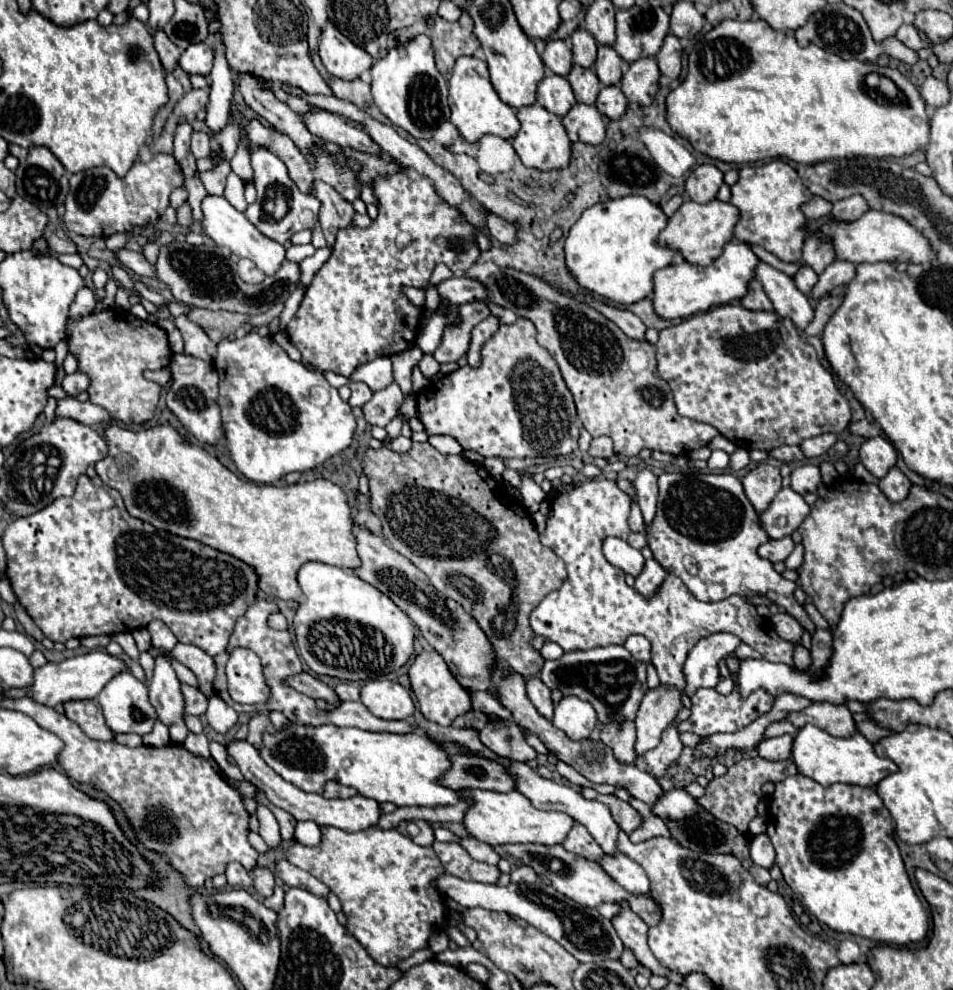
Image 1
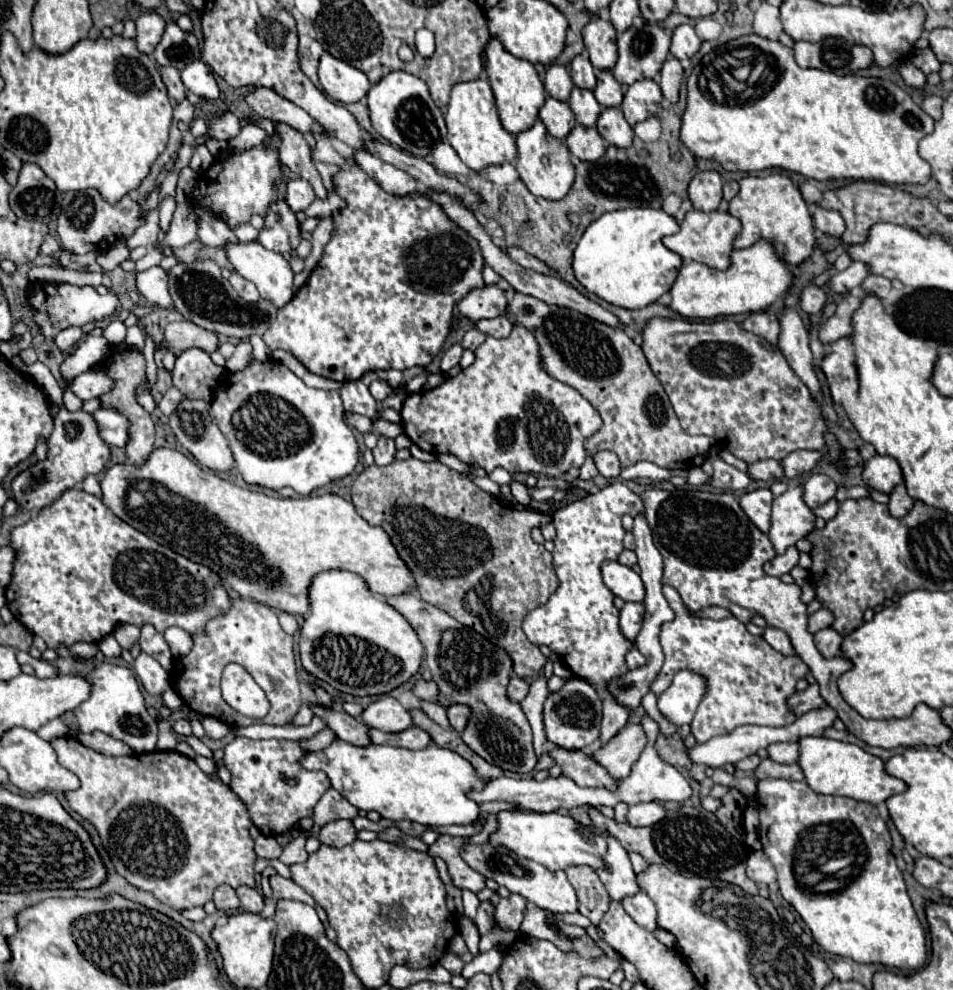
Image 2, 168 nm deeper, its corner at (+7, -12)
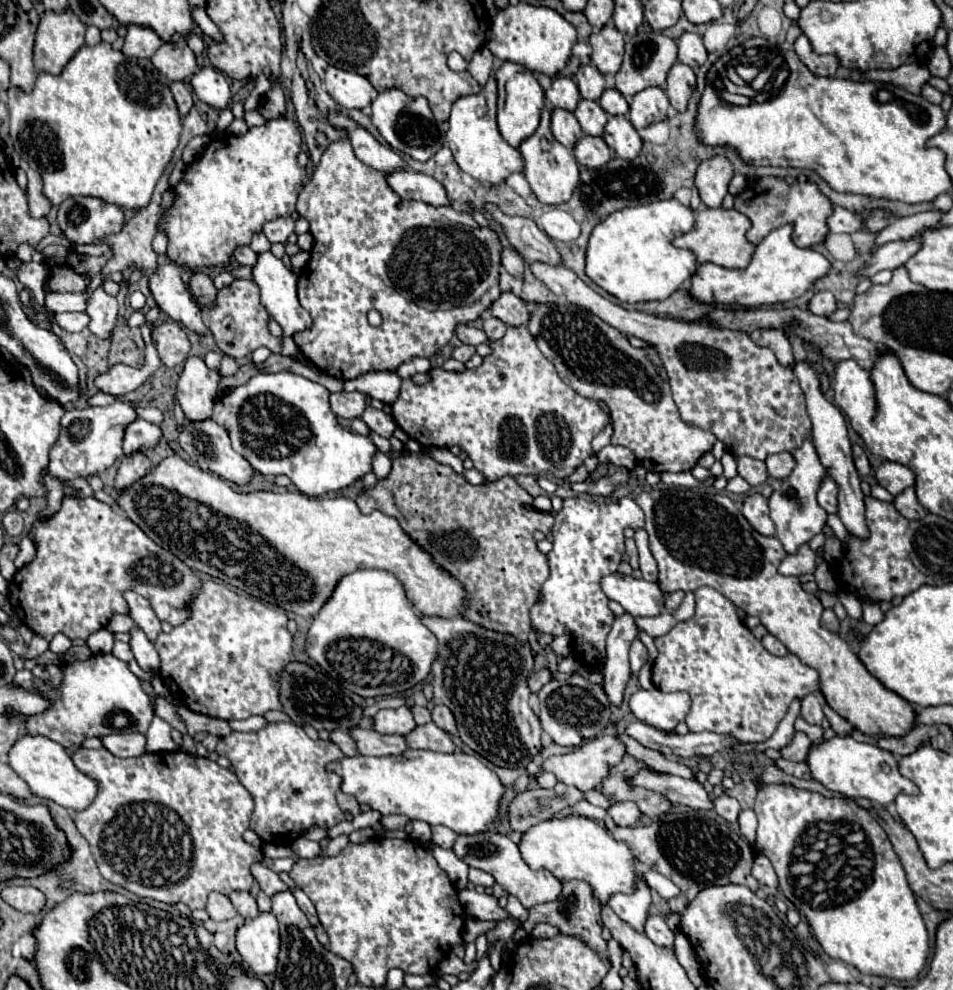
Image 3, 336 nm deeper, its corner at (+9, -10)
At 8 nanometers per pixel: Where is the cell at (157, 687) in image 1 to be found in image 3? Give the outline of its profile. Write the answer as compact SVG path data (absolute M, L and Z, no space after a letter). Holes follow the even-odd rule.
M134 627L130 635L132 635L130 647L132 647L132 653L134 653L138 665L140 665L146 673L150 673L152 677L158 677L160 657L158 657L158 653L156 653L154 645L146 639L146 635L144 635L138 627Z

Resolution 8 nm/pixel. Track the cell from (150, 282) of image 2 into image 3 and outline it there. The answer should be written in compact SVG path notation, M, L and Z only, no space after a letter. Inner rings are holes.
M160 265L150 273L150 291L158 307L174 321L196 333L206 333L200 309L194 305L176 265Z

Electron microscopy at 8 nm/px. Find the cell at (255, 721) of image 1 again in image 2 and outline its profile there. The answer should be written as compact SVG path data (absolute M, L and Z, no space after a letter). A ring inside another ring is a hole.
M236 737L234 741L230 741L224 747L224 765L232 773L230 787L248 805L250 819L260 829L262 835L276 837L276 835L288 833L300 819L312 817L316 803L324 795L324 791L330 789L328 775L324 775L322 771L306 771L304 767L300 767L300 759L306 753L308 751L302 749L300 741L288 741L288 739L258 739L258 741L254 741L254 739L246 739L246 737ZM286 779L294 779L296 783L290 785L290 783L286 783Z

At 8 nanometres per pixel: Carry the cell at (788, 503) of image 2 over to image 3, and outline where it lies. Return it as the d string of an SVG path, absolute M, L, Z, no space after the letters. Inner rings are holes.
M808 439L800 449L796 449L794 453L796 459L796 467L794 471L776 485L774 493L768 499L770 505L770 519L774 521L776 527L776 539L784 545L786 553L796 553L800 545L808 543L816 533L822 531L822 525L826 523L826 511L816 503L816 491L820 481L826 475L826 469L822 467L822 463L818 461L818 455L814 453L814 445Z

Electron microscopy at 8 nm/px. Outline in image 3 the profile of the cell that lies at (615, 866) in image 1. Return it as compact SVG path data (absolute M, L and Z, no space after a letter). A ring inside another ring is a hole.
M648 915L646 923L644 923L644 933L656 943L656 945L664 945L664 947L672 947L674 941L674 933L670 931L670 927L666 925L666 919L660 915Z

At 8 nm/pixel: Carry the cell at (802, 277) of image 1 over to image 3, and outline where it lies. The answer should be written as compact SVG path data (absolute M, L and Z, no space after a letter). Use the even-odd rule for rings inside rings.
M816 291L812 295L812 299L808 301L808 309L814 313L814 315L824 315L828 317L830 313L836 311L836 299L830 291Z

